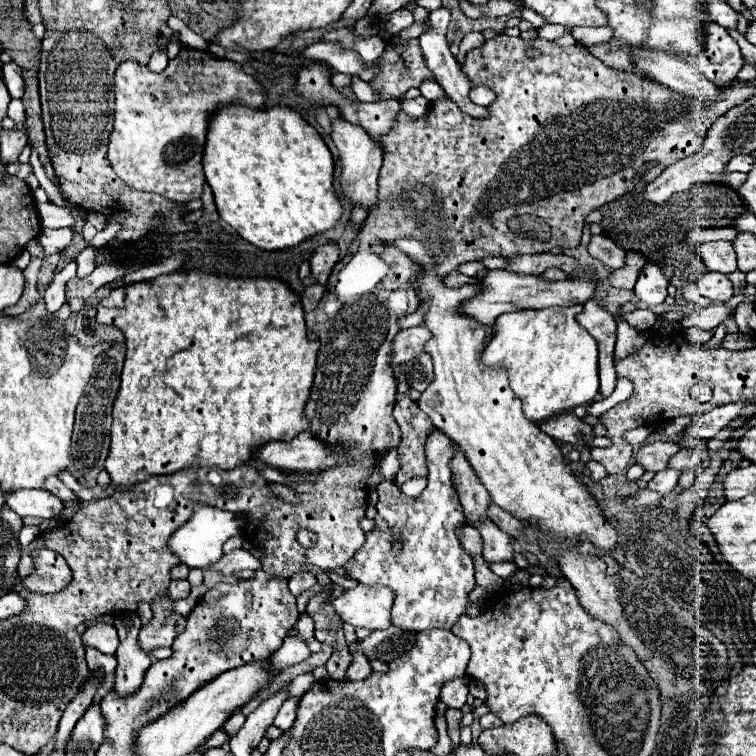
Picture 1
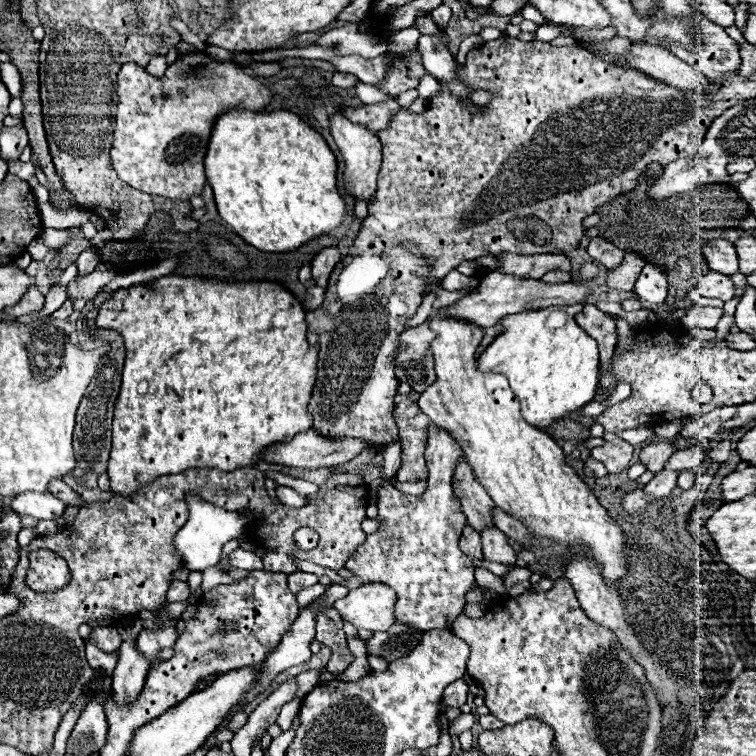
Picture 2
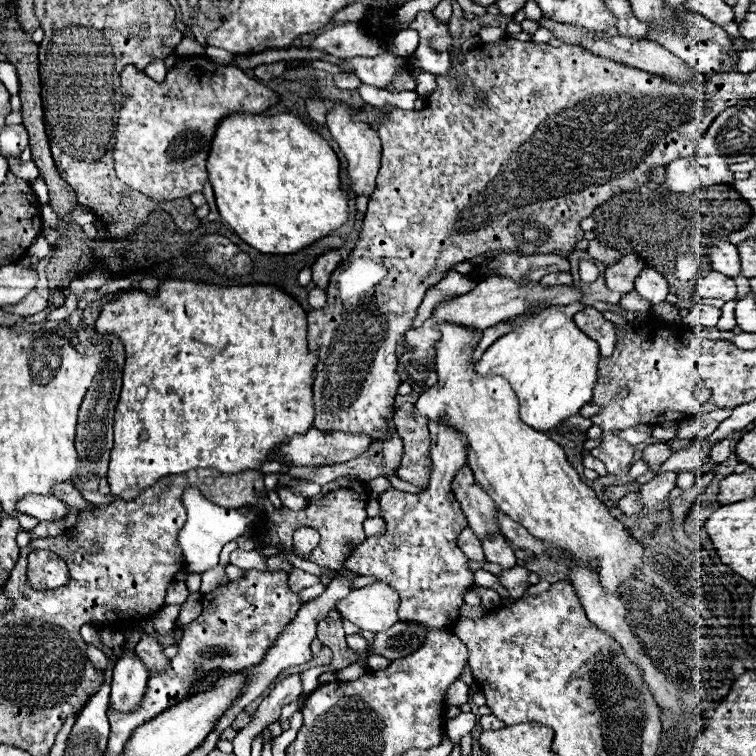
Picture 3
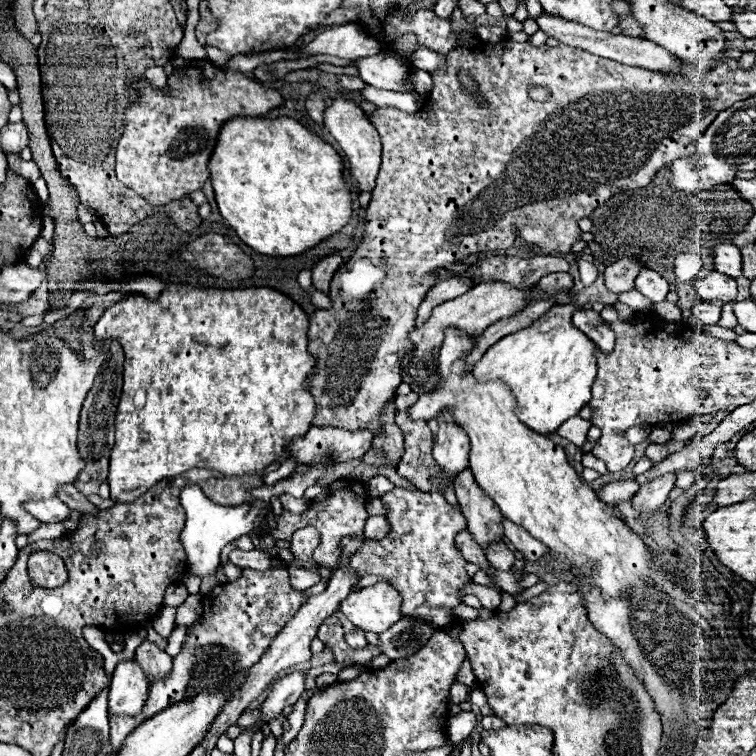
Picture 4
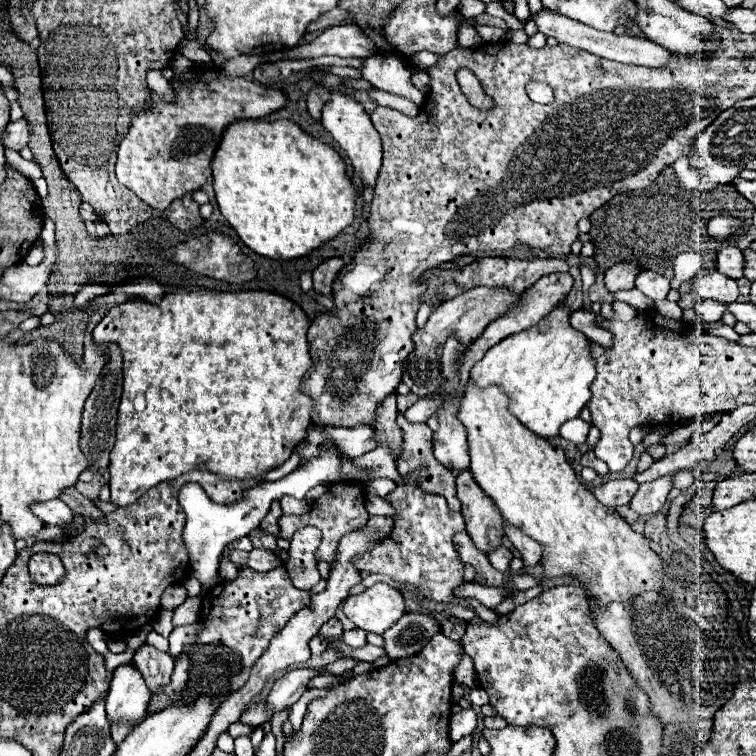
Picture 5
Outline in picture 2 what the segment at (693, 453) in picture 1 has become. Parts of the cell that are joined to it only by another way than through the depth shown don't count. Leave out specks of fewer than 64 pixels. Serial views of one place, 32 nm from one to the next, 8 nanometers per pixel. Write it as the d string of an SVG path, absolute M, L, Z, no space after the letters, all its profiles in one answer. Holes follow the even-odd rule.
M694 446L694 448L686 448L686 450L678 450L676 454L672 454L672 458L668 460L668 466L664 466L666 470L694 470L696 466L700 466L700 462L704 460L704 446Z

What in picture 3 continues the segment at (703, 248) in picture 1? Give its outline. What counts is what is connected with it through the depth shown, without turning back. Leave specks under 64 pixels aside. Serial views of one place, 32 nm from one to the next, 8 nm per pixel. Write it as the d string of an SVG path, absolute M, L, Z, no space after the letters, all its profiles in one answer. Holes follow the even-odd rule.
M718 240L716 244L706 248L706 254L710 258L712 270L728 274L728 276L738 276L740 274L740 256L734 244L726 240Z

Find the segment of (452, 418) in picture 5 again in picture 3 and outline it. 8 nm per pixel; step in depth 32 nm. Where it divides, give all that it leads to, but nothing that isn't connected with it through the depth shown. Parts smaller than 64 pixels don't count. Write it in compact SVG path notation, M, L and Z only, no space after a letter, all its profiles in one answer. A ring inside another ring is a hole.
M430 422L430 460L432 460L432 474L428 490L419 494L400 492L396 488L384 490L380 500L380 518L386 522L386 532L382 536L366 538L348 558L346 566L356 576L372 576L380 582L386 582L400 594L398 617L400 622L414 622L424 628L448 628L460 616L460 608L464 604L464 592L474 586L474 574L468 568L468 558L460 552L456 538L466 528L466 518L460 510L458 502L448 500L450 484L460 466L466 464L466 442L464 438L438 422Z

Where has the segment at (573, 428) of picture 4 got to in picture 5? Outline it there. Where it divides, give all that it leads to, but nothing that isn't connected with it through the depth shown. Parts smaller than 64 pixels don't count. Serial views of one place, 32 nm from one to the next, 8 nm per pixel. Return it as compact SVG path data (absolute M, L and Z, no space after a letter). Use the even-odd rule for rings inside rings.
M576 417L572 420L565 422L559 431L559 435L575 445L579 445L586 442L587 435L589 433L591 425L580 417Z

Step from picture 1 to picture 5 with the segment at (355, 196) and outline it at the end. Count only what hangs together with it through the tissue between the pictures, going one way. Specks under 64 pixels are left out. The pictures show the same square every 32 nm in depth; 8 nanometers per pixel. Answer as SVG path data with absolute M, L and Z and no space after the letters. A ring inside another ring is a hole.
M334 90L330 102L322 110L322 124L350 158L354 176L362 180L362 188L374 188L382 164L382 142L380 142L380 134L370 122L370 116L364 112L362 104L356 102L348 90Z

